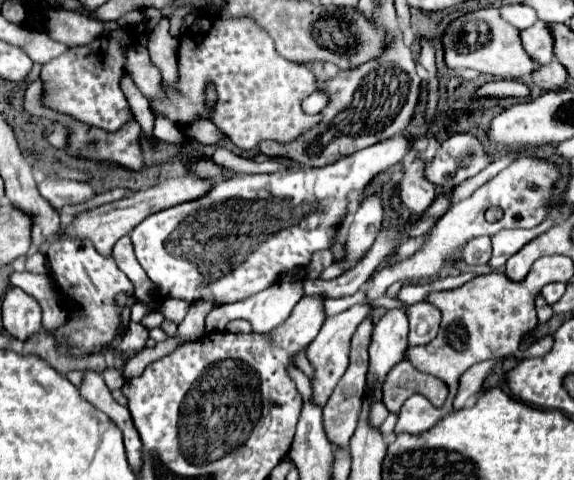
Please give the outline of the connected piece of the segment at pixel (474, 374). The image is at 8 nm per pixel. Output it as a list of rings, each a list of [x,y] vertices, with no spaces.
[[[490,359],[484,363],[478,363],[474,367],[470,367],[462,377],[460,377],[460,387],[458,387],[458,395],[454,399],[454,409],[462,409],[468,405],[468,401],[472,397],[476,397],[478,389],[482,387],[484,379],[488,377],[488,373],[492,371],[492,367],[498,363],[500,359]]]

